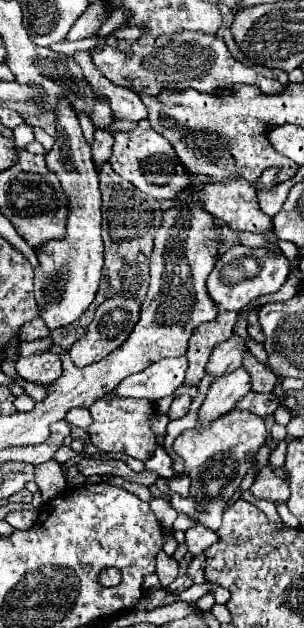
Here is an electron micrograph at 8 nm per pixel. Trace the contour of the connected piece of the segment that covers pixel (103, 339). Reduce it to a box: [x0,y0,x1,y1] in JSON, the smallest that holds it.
[69,298,141,366]

